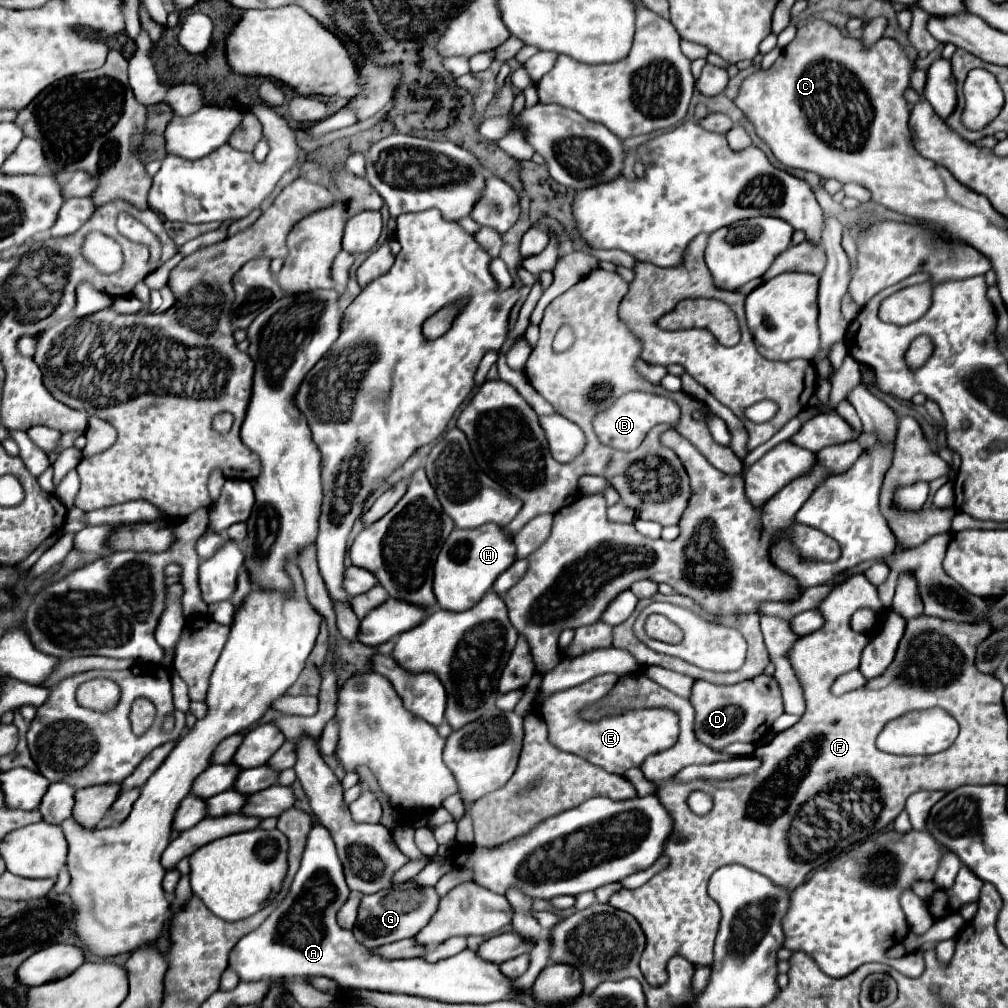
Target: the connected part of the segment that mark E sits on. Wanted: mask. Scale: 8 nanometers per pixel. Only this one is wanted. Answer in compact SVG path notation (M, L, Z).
M602 674L580 686L560 690L552 696L540 696L536 690L532 712L548 724L548 740L570 754L578 754L606 772L624 776L630 768L640 768L650 754L672 748L678 740L678 716L670 708L628 708L624 712L608 712L598 720L584 720L582 710L598 704L618 684L620 676Z

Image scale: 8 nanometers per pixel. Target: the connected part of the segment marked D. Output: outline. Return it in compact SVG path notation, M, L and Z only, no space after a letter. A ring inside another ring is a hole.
M766 674L732 686L696 680L692 688L692 706L696 710L696 736L712 750L722 750L732 742L760 742L772 730L772 722L784 714L780 686Z

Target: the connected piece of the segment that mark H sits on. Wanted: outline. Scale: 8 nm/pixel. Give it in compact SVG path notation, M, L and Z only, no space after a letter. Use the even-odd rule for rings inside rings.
M484 524L474 530L454 530L434 562L434 594L438 606L450 612L472 608L494 584L494 580L514 562L514 542L508 540L500 526Z

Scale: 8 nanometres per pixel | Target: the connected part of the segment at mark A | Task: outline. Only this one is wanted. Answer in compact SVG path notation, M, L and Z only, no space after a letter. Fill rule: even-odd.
M316 820L308 834L302 864L294 876L288 896L256 930L240 938L230 952L228 968L234 970L240 980L266 980L274 976L326 976L348 990L366 988L452 1004L488 1004L496 1000L516 1000L528 1006L534 1004L530 994L518 994L512 990L512 980L502 976L498 964L478 958L476 952L468 948L434 964L424 956L412 960L384 960L372 954L368 948L356 942L350 930L342 930L336 924L336 912L346 902L348 894L350 888L346 886L342 864L336 856L330 832Z

